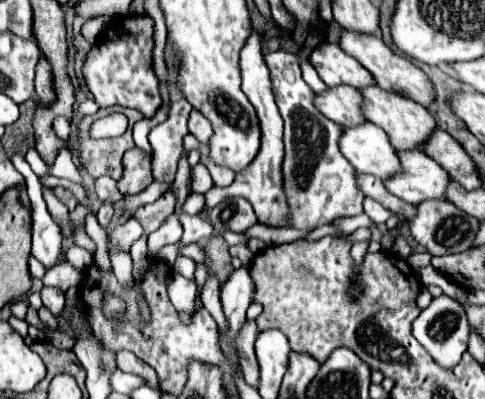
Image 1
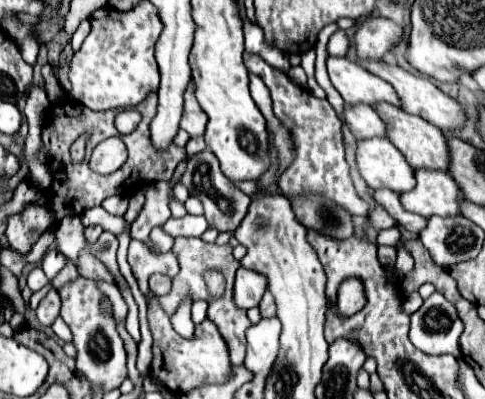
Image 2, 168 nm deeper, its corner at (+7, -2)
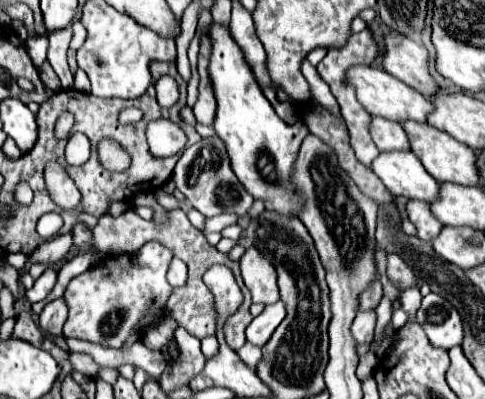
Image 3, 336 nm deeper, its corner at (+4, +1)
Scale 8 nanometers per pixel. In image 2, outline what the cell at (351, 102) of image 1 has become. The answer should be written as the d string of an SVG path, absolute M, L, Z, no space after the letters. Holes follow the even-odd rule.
M345 105L343 107L343 119L349 127L349 131L357 139L369 139L373 135L385 137L385 123L377 117L375 109L371 105Z

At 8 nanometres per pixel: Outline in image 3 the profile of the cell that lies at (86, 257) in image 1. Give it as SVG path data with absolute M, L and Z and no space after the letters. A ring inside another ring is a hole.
M46 268L42 272L42 276L34 282L34 286L30 290L26 290L26 300L28 302L40 302L48 296L48 292L54 288L56 284L56 272L52 268Z

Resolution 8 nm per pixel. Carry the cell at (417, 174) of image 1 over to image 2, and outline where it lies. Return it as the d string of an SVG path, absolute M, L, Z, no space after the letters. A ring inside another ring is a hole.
M415 169L415 189L401 195L401 203L407 211L429 217L429 215L457 215L461 191L447 171L439 169Z

